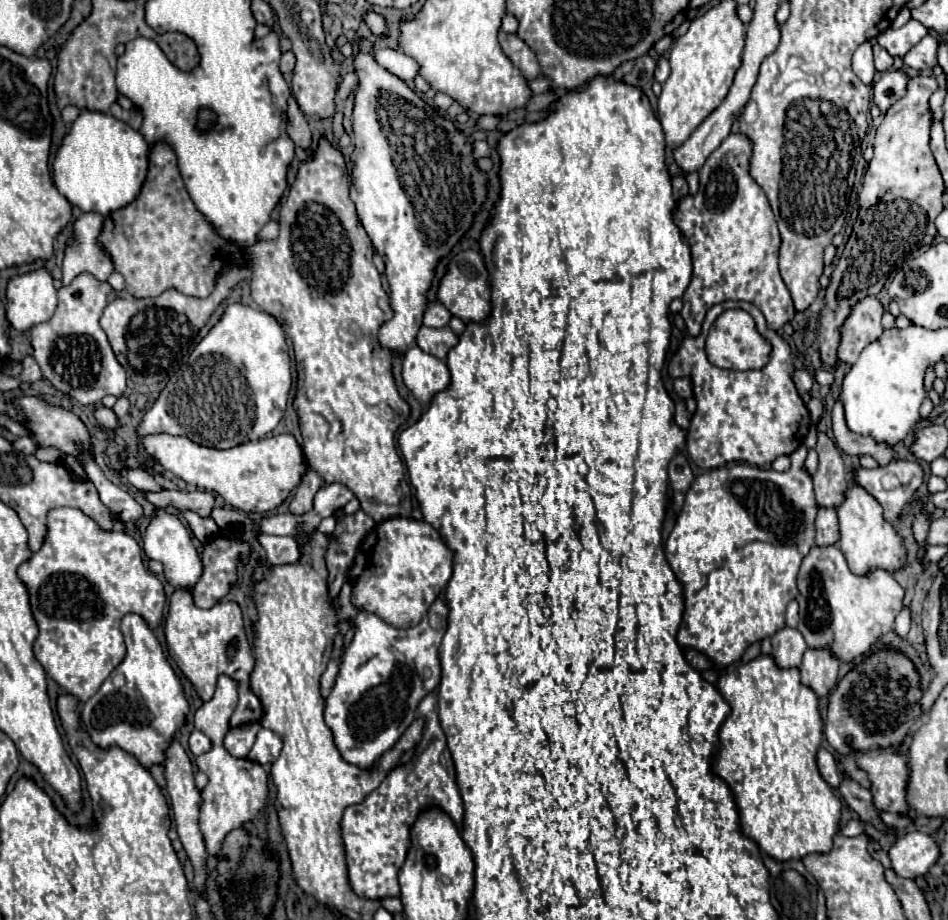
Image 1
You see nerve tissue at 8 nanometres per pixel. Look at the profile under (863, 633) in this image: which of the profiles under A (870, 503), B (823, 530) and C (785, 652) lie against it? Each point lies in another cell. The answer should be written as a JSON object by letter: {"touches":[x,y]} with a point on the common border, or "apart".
{"A":{"touches":[855,572]},"B":{"touches":[825,544]},"C":{"touches":[803,636]}}

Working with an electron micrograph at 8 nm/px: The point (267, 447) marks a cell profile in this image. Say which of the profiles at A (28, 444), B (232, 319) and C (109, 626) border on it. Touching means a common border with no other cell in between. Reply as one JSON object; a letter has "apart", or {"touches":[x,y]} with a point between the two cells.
{"A":"apart","B":{"touches":[203,444]},"C":"apart"}

